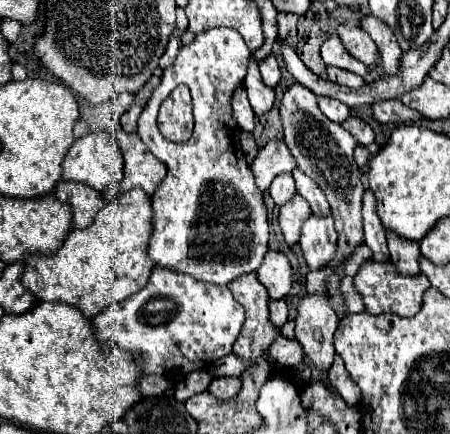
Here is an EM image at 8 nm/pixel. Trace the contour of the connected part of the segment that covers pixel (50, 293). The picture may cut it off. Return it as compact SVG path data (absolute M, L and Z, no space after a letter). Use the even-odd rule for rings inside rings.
M132 188L130 192L122 192L116 200L108 202L96 216L94 224L86 230L70 230L64 240L64 246L54 256L28 256L26 272L22 276L22 284L30 290L40 302L64 302L82 310L86 318L94 318L106 306L114 302L122 302L128 296L136 294L150 278L154 262L148 256L148 242L152 234L152 206L150 196L142 188Z

